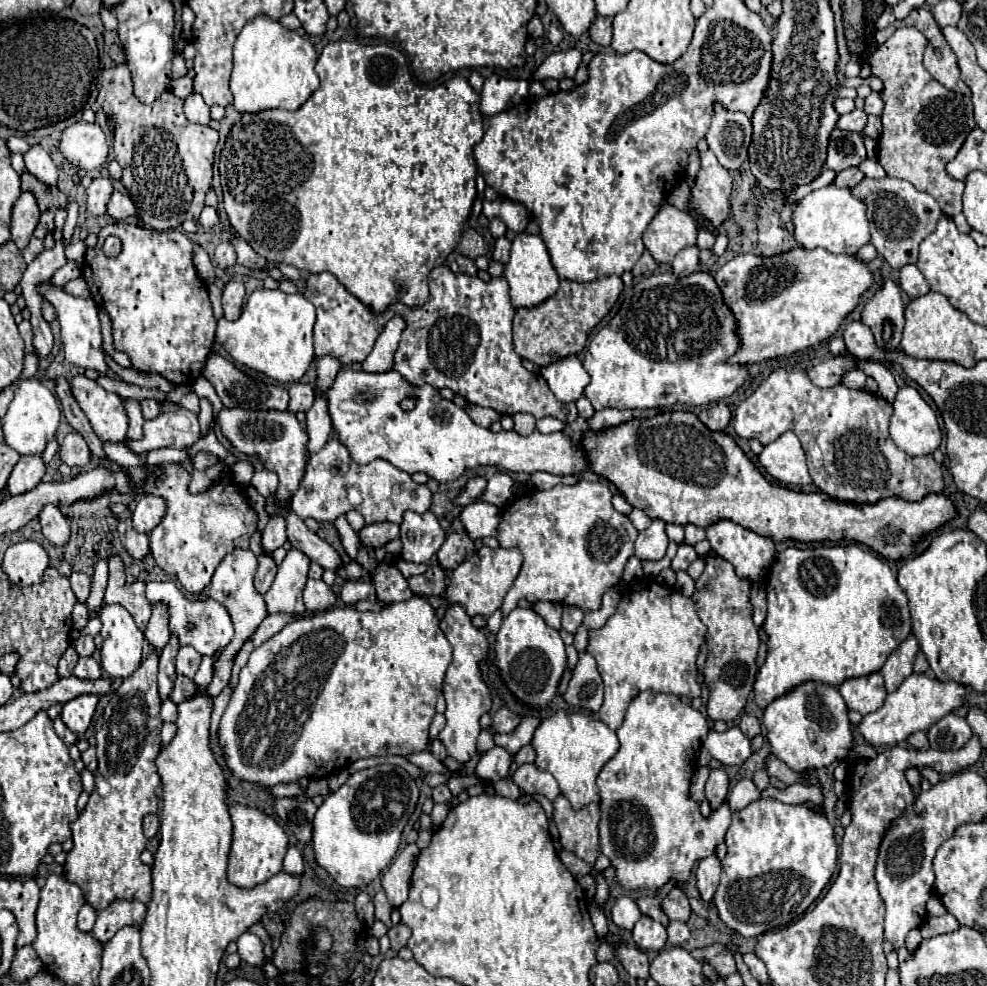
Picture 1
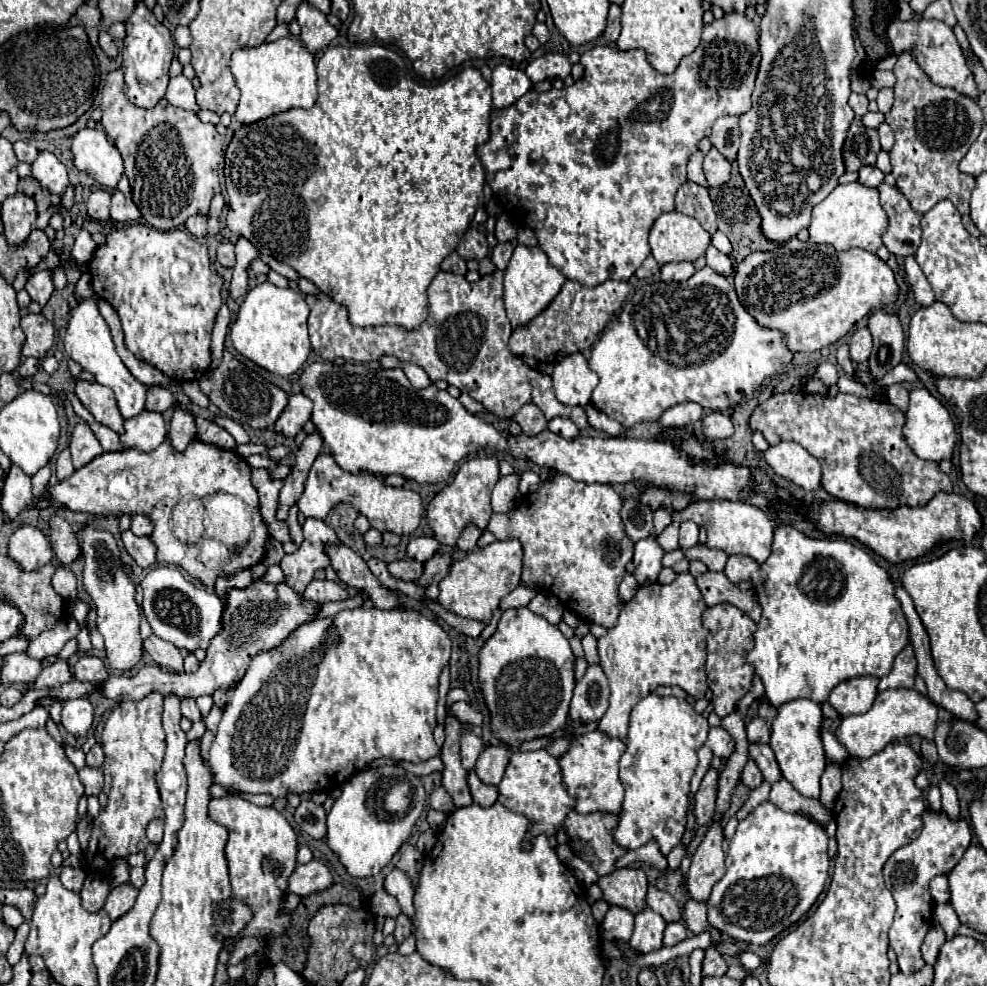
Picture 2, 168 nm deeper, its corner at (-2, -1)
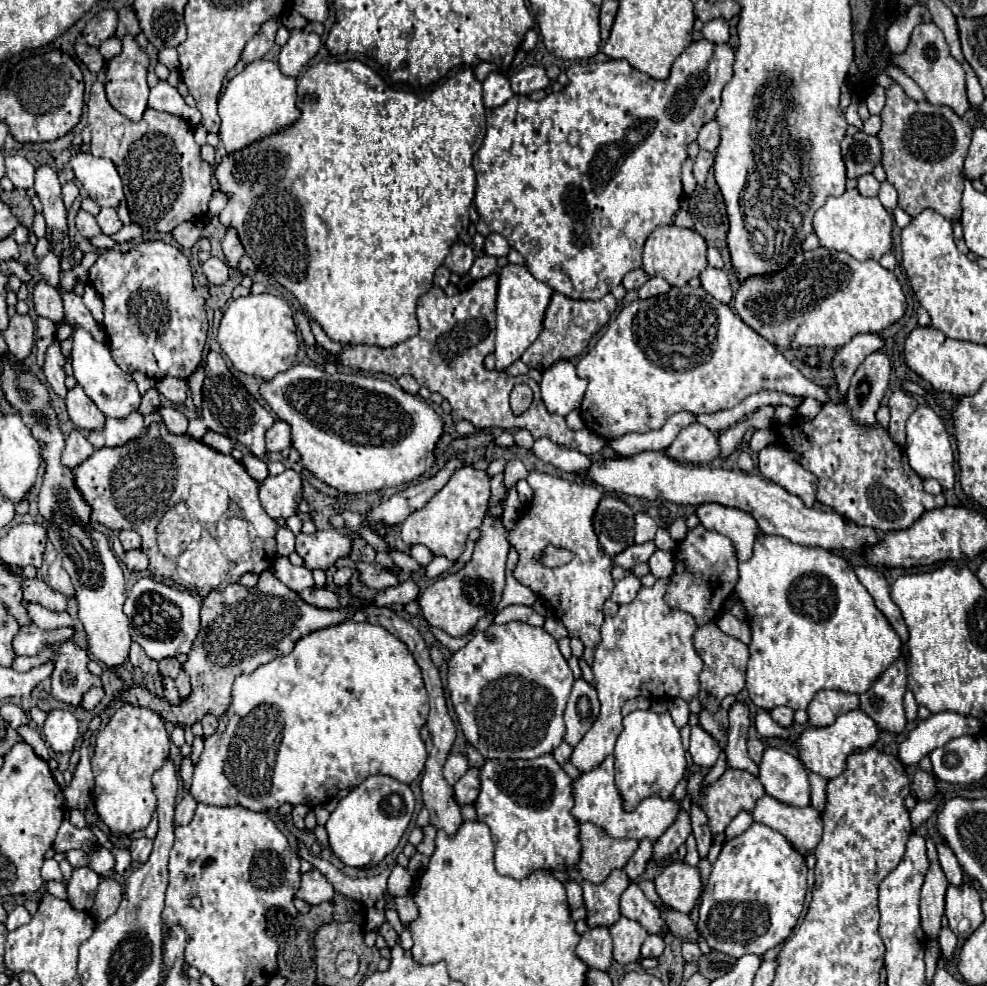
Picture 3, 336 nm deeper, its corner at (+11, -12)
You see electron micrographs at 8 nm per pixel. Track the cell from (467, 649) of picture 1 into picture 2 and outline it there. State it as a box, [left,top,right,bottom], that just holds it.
[461,731,483,771]

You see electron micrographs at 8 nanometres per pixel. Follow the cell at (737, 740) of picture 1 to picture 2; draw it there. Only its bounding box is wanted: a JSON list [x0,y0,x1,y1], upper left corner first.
[705,727,733,759]

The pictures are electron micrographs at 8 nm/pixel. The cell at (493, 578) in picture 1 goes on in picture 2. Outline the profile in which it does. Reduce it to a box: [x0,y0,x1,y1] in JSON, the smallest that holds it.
[437,539,523,625]

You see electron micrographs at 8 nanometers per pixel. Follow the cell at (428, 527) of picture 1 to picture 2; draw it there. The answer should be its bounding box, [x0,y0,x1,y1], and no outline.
[407,535,439,563]

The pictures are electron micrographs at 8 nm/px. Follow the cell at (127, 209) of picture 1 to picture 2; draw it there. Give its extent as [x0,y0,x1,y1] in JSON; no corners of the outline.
[111,189,141,225]

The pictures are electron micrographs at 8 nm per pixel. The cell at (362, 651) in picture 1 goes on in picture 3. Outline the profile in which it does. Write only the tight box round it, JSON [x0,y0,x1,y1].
[190,622,428,812]

